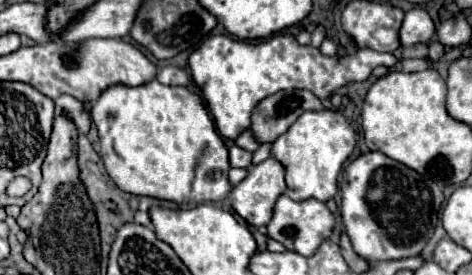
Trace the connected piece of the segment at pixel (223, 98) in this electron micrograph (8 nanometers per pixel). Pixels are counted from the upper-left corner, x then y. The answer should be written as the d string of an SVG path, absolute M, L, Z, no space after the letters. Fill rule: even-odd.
M219 34L209 36L195 52L191 52L187 64L191 78L199 86L207 110L213 116L217 132L223 138L235 140L249 128L251 112L263 98L279 90L305 88L313 92L321 102L325 102L341 86L357 80L367 80L375 66L393 68L397 58L393 54L383 54L369 48L347 56L325 56L319 52L319 48L301 46L293 34L275 34L261 44L233 40Z

